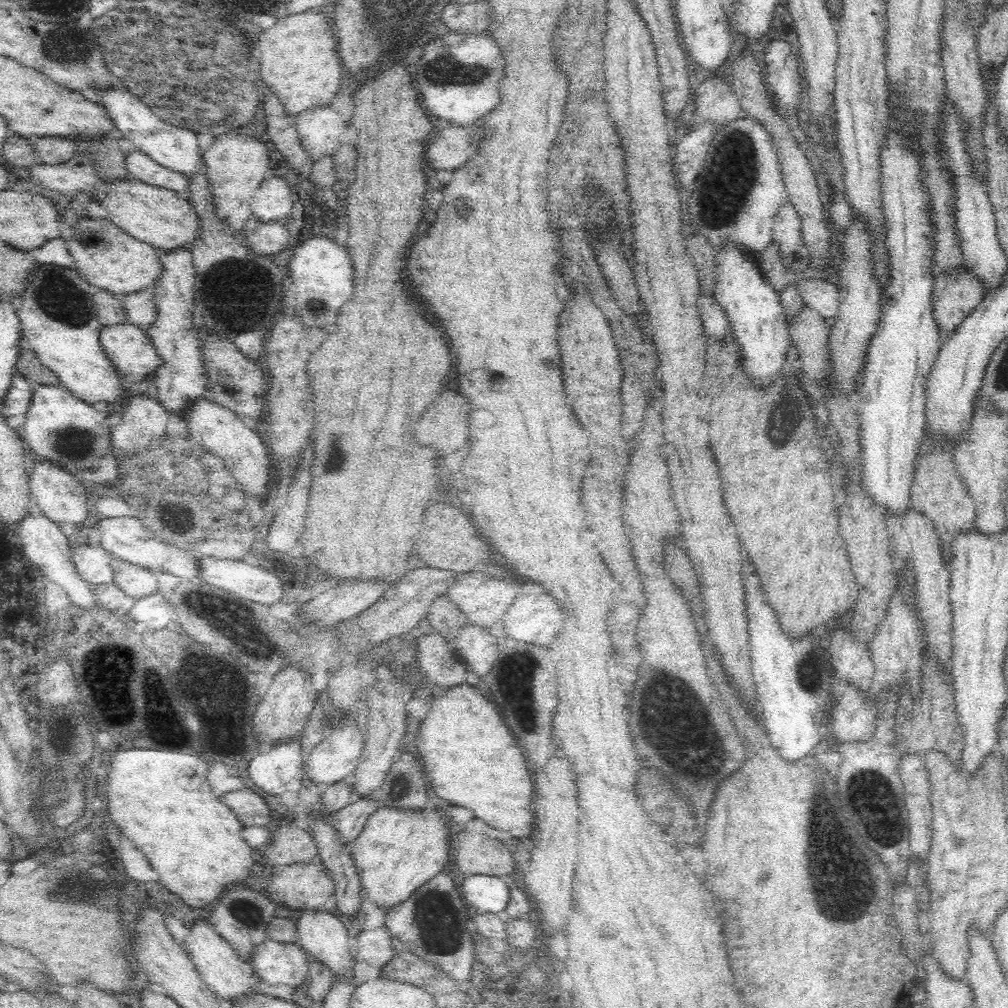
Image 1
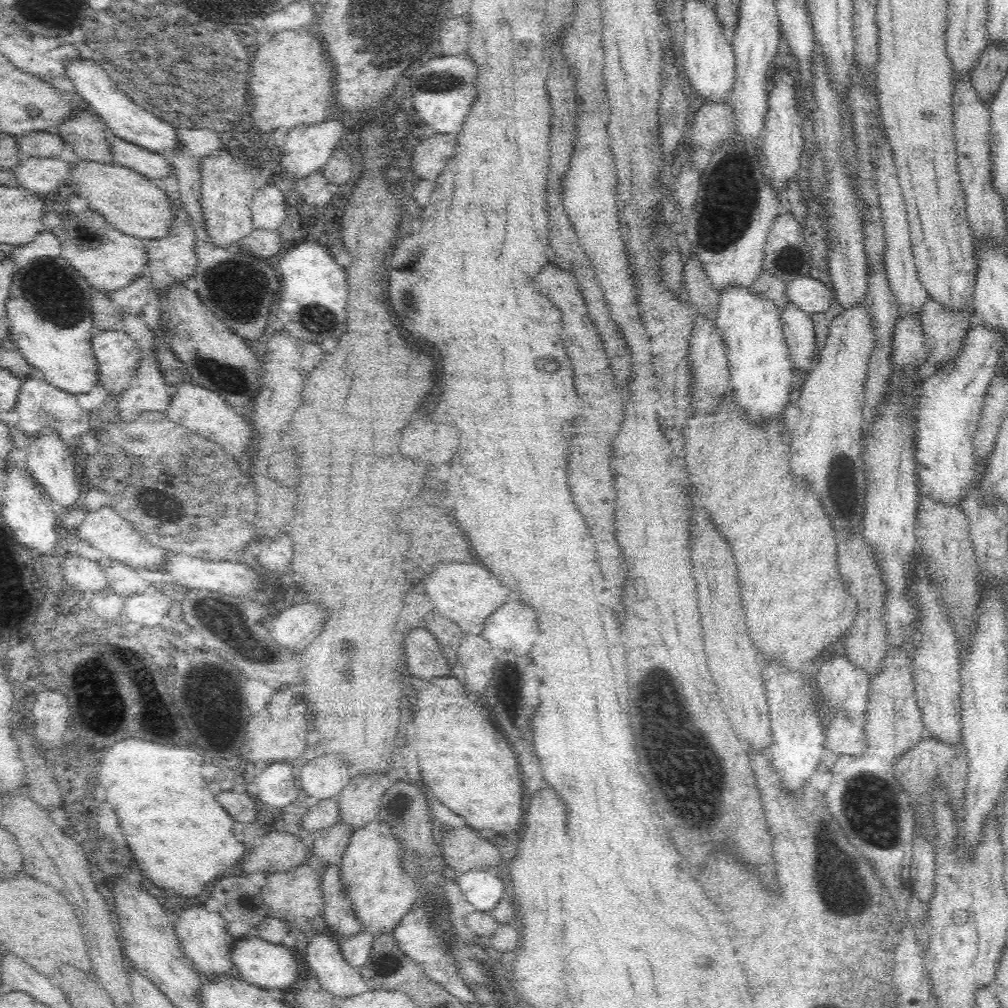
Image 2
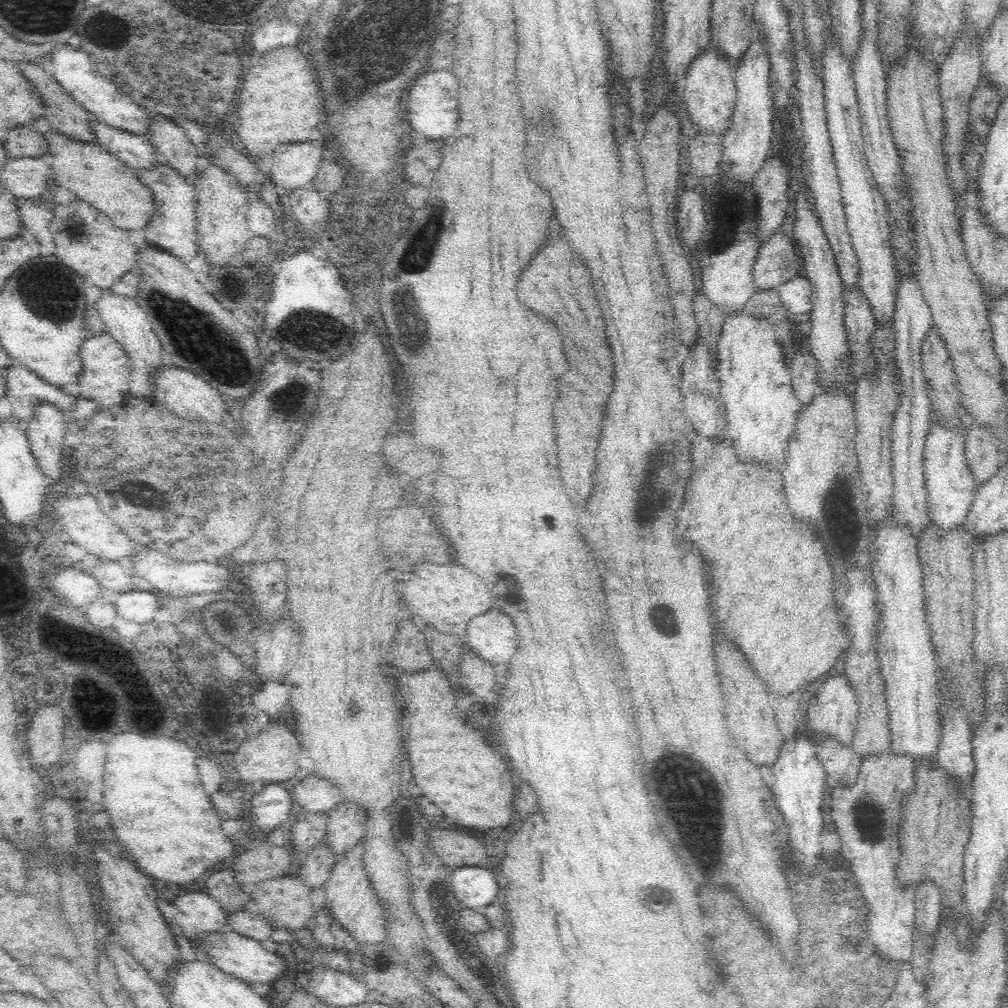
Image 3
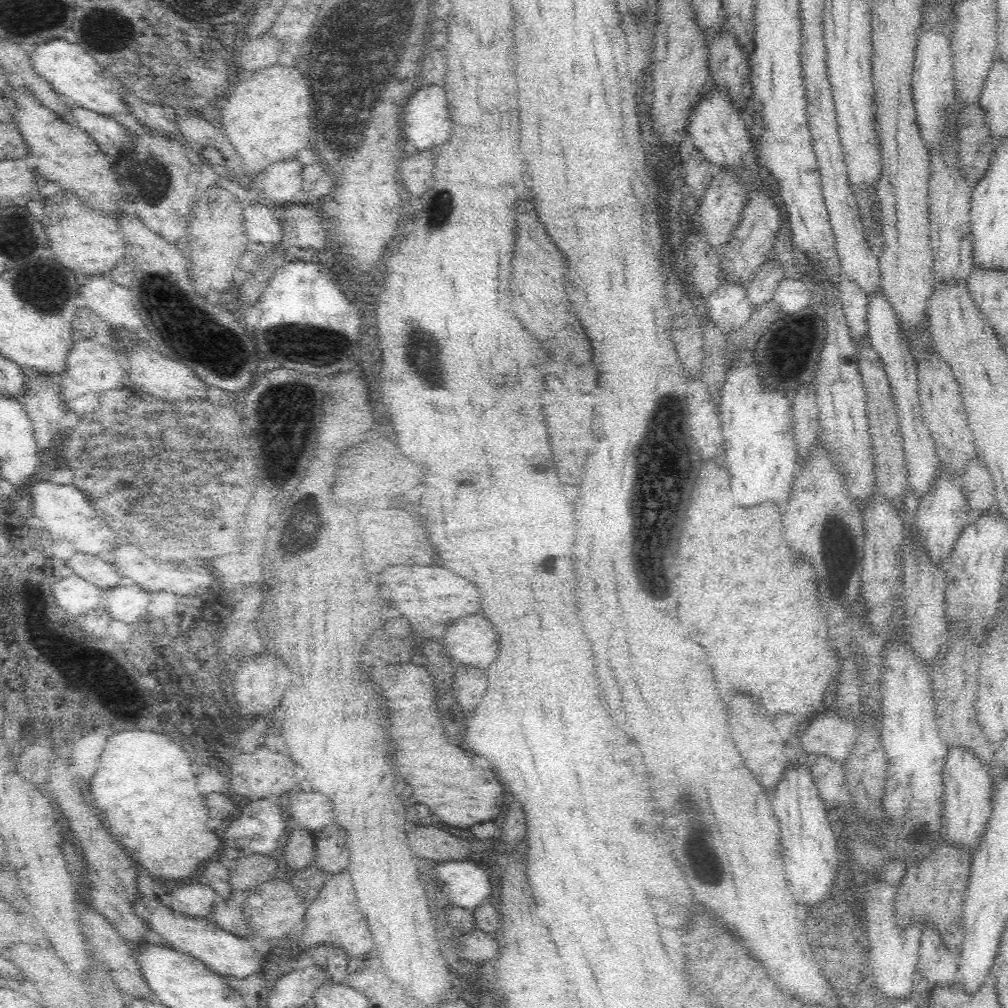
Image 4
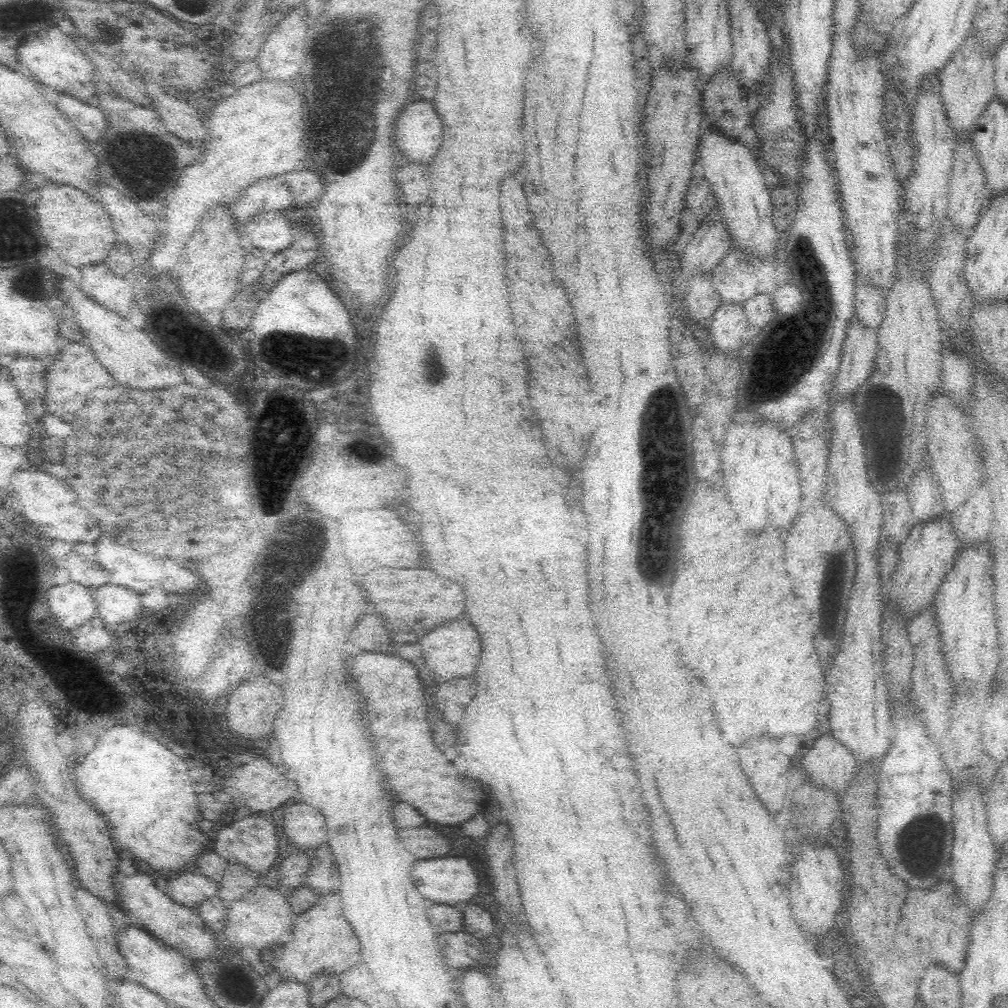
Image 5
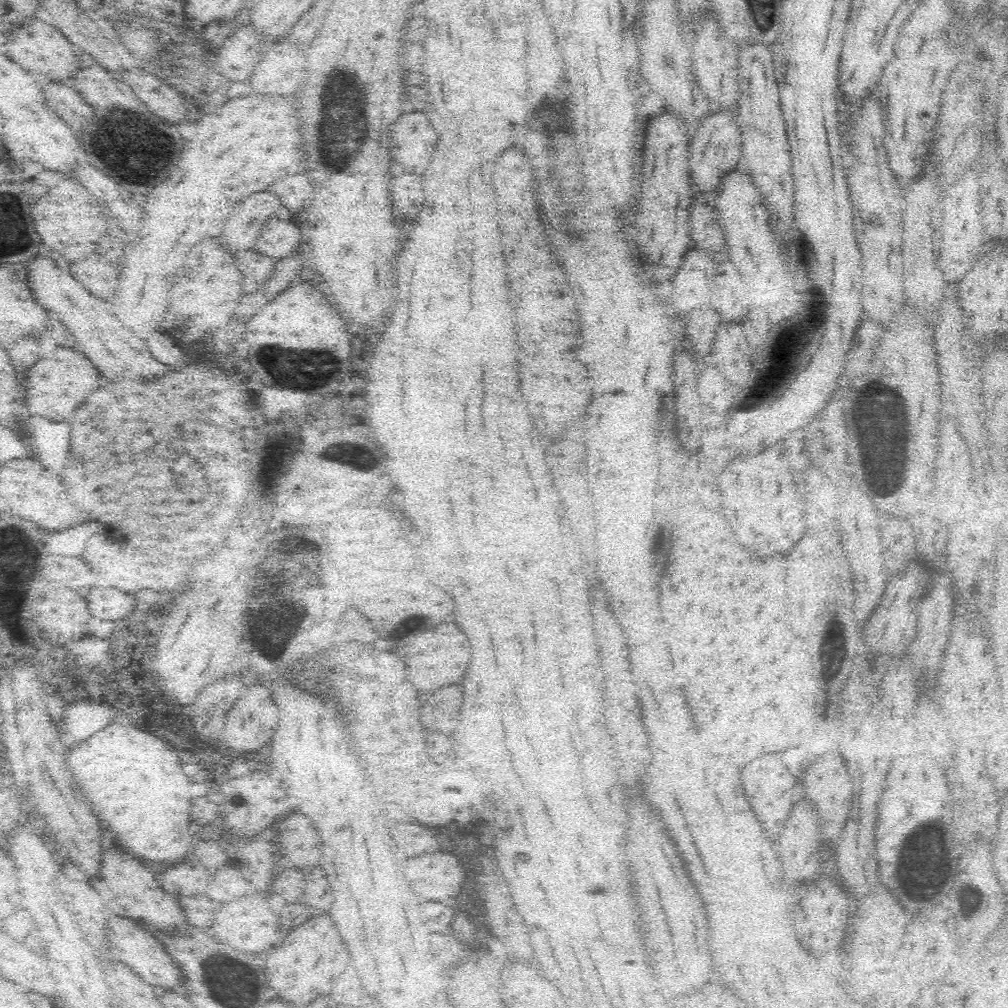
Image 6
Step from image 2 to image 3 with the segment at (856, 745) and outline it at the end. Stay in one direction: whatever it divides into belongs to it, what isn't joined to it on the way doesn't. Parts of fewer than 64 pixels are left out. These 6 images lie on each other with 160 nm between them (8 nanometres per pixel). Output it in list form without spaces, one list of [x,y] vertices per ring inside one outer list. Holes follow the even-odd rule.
[[[826,738],[817,744],[816,758],[824,774],[832,778],[836,785],[850,788],[858,778],[861,759],[851,747],[844,747],[836,739]]]

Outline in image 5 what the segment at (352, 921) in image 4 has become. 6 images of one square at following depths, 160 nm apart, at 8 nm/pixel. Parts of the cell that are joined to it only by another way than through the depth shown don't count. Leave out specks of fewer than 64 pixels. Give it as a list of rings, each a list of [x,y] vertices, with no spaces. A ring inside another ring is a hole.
[[[340,896],[319,897],[318,904],[294,917],[286,939],[267,953],[266,964],[274,970],[276,982],[294,981],[309,986],[310,980],[322,972],[340,976],[360,962],[360,946],[348,921],[340,913]]]

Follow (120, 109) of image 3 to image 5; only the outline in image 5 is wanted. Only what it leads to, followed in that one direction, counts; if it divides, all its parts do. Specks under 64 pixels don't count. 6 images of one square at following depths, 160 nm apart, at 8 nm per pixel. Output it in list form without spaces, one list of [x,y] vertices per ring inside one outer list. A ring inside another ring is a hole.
[[[46,28],[36,32],[36,36],[28,36],[20,42],[16,48],[18,62],[28,68],[28,74],[32,74],[38,82],[50,94],[63,92],[84,101],[94,103],[97,86],[92,83],[94,67],[90,59],[77,45],[77,40],[64,36],[58,28]]]

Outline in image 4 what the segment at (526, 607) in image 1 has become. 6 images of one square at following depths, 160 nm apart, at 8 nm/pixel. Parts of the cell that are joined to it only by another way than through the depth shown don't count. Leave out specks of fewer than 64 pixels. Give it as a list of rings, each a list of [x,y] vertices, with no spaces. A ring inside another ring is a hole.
[[[472,614],[472,616],[464,616],[460,620],[456,620],[448,630],[446,634],[442,636],[440,640],[444,644],[444,650],[448,654],[448,659],[452,664],[454,670],[464,664],[464,666],[474,666],[474,668],[486,668],[492,664],[492,660],[496,658],[496,652],[498,652],[498,644],[496,644],[496,632],[494,628],[490,626],[490,622],[482,616],[482,614]]]

